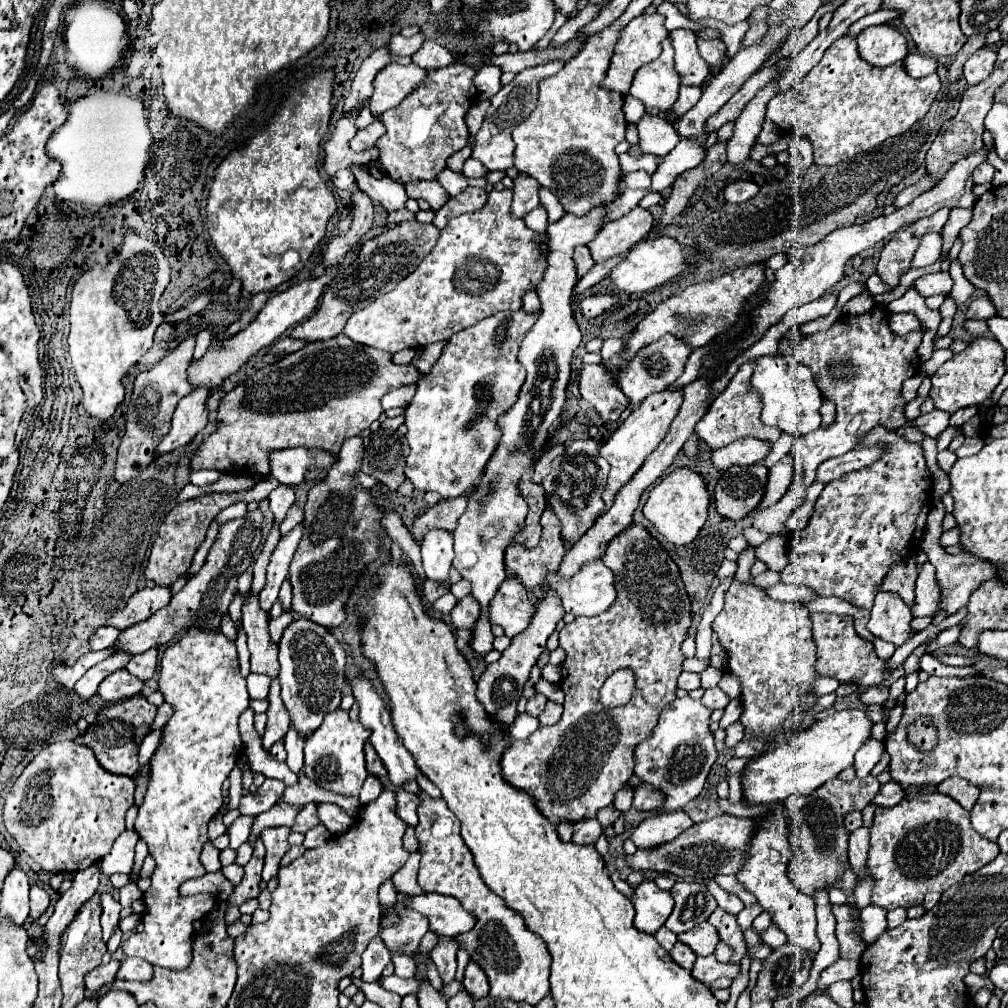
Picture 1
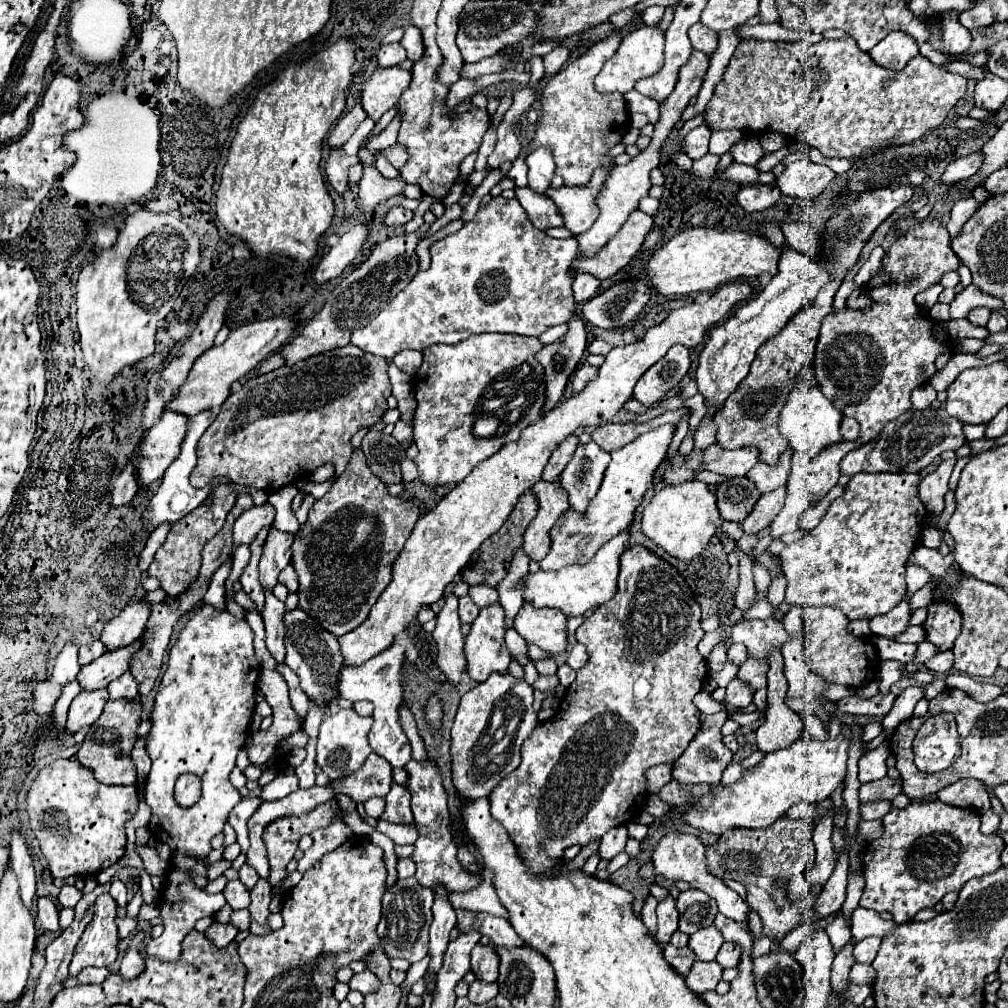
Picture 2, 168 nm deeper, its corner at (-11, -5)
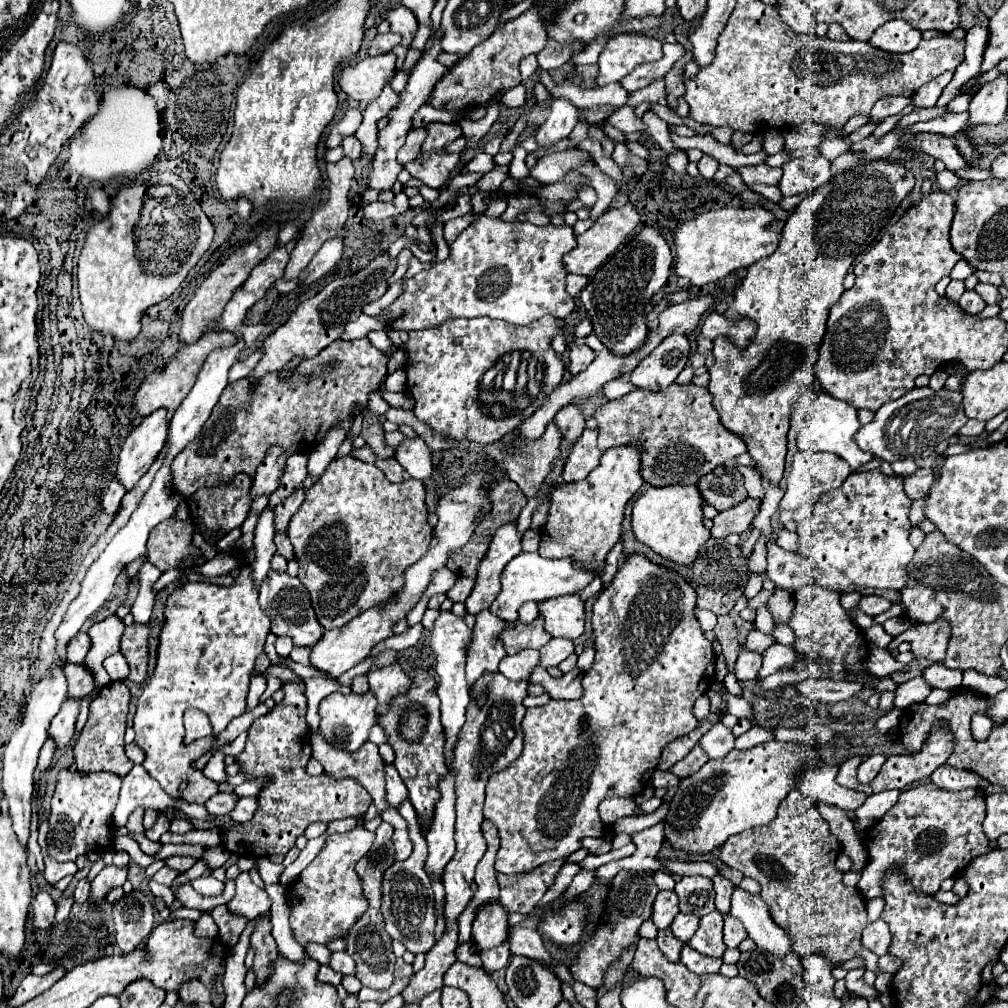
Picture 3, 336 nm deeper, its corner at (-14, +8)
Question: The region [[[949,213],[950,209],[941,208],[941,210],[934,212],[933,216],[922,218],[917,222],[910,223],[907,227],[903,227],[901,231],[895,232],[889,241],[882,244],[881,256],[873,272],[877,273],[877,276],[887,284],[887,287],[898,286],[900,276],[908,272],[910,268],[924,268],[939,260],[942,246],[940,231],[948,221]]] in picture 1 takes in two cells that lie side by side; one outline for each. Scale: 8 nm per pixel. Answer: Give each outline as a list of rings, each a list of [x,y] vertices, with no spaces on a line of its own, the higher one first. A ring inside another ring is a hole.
[[[941,208],[933,216],[922,218],[910,223],[891,236],[889,241],[882,244],[881,256],[873,272],[877,273],[887,284],[887,287],[896,287],[900,276],[911,268],[916,249],[920,246],[922,237],[928,233],[940,233],[948,221],[950,209]]]
[[[940,233],[925,234],[916,249],[911,268],[924,268],[934,264],[941,255],[942,238]]]

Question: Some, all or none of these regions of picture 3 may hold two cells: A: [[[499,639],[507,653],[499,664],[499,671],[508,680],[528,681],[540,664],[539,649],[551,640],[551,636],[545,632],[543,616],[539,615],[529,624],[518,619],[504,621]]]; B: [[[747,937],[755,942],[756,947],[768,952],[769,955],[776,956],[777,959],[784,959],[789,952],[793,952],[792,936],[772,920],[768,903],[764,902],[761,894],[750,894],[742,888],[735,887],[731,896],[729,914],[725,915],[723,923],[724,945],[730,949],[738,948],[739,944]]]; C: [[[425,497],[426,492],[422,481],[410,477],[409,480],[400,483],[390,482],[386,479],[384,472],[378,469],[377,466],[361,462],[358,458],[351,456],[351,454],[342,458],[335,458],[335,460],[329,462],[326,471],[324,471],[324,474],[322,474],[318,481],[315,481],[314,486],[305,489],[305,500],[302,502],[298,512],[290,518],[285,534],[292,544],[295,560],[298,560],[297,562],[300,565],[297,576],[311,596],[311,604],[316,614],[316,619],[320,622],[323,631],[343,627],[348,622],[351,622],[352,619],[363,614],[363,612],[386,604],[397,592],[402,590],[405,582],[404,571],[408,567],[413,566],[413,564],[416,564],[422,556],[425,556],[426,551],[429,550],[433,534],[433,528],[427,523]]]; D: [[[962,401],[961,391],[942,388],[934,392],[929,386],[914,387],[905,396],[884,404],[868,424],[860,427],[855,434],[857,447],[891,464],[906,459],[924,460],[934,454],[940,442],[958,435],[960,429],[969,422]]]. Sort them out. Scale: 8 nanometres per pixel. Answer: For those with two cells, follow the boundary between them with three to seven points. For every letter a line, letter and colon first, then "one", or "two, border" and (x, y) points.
A: two, border (538, 649), (525, 648), (507, 655)
B: two, border (729, 914), (739, 921), (748, 936)
C: one
D: one

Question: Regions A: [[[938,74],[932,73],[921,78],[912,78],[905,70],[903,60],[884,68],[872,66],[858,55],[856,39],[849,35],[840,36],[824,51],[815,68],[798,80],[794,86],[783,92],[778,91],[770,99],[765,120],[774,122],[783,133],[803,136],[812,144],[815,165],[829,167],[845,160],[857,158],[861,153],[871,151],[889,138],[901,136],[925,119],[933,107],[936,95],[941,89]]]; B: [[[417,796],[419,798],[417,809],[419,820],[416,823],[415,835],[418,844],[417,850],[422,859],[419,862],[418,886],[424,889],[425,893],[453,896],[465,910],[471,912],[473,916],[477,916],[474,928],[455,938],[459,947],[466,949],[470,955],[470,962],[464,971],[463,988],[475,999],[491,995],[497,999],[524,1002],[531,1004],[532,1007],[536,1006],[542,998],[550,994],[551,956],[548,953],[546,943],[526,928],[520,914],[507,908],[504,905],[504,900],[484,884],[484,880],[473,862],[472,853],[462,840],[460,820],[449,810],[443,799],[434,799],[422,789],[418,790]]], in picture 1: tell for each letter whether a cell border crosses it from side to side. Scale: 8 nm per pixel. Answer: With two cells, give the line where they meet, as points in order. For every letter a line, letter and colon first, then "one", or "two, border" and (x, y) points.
A: one
B: two, border (470, 959), (485, 973), (489, 994)

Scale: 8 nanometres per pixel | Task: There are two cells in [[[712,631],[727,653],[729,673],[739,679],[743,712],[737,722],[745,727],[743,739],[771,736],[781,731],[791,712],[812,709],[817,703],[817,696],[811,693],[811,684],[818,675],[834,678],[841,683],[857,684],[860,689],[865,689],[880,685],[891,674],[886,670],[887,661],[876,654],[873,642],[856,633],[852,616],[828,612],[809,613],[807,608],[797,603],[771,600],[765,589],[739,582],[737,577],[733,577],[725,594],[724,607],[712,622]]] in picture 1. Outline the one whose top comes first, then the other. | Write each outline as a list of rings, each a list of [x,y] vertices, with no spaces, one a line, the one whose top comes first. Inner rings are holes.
[[[733,577],[732,584],[725,594],[724,607],[714,622],[712,631],[728,657],[728,671],[739,679],[739,695],[743,712],[737,722],[745,727],[743,739],[767,737],[781,731],[784,721],[797,710],[810,710],[817,703],[817,696],[811,693],[811,684],[818,673],[814,669],[817,660],[817,648],[812,639],[812,621],[809,611],[794,602],[771,600],[763,588],[754,584],[739,582]]]
[[[828,612],[809,613],[812,621],[812,639],[817,648],[814,669],[819,676],[834,678],[837,682],[857,684],[861,688],[880,685],[890,677],[887,661],[876,654],[873,642],[856,633],[852,616]]]

